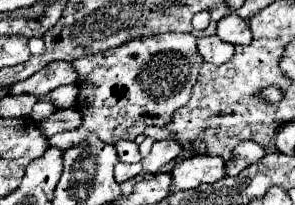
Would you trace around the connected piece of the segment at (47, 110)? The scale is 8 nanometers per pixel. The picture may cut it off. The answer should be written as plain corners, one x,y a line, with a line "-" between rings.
39,100
35,106
33,106
33,112
31,112
31,118
35,122
41,122
43,118
47,118
49,114
53,114
57,108
49,104
49,100

